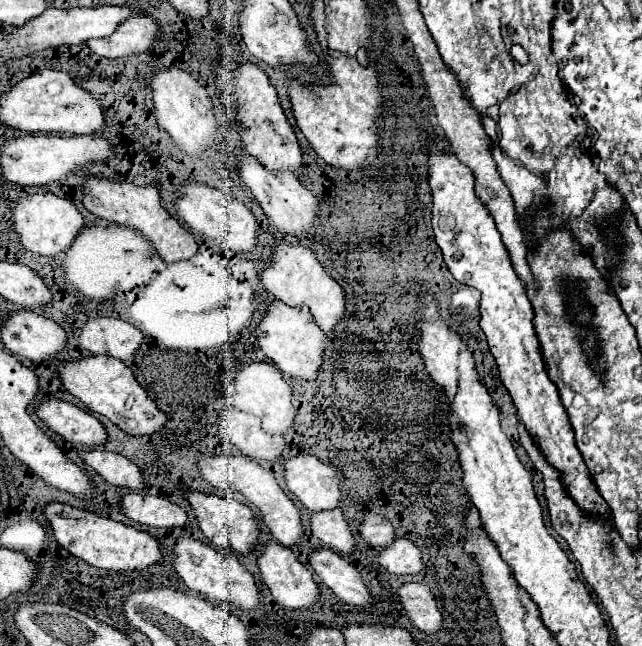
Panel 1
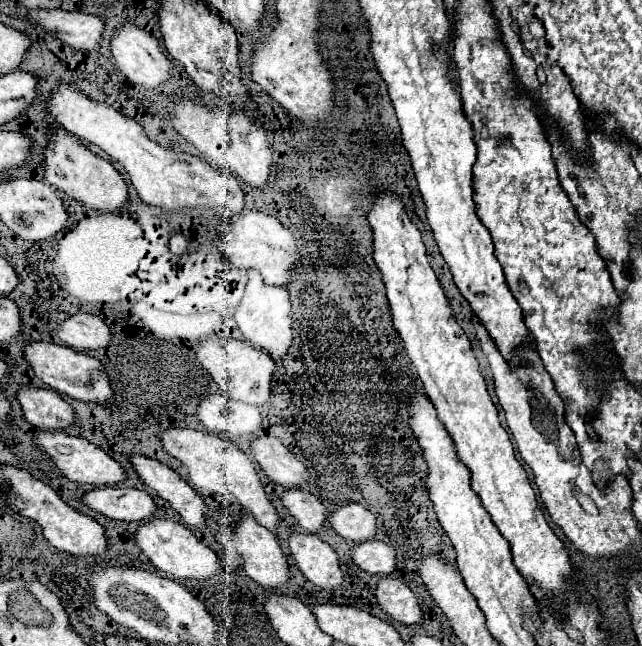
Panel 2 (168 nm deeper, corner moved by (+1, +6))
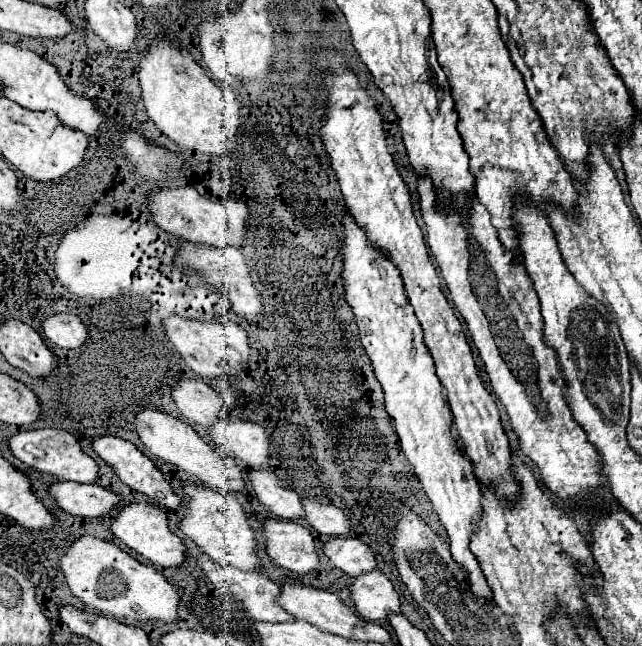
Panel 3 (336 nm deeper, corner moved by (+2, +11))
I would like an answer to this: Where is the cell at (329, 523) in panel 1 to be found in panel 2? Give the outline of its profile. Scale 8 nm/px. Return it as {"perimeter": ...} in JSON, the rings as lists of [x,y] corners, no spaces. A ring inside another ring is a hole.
{"perimeter":[[[286,490],[282,494],[282,504],[304,530],[312,534],[322,530],[326,522],[326,506],[314,494],[302,490]]]}

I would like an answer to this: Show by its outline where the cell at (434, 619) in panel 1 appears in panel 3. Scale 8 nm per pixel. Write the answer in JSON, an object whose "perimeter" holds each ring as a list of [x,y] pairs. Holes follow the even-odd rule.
{"perimeter":[[[379,569],[353,579],[351,599],[355,611],[367,621],[385,619],[387,611],[399,613],[399,595],[393,589],[393,583]]]}

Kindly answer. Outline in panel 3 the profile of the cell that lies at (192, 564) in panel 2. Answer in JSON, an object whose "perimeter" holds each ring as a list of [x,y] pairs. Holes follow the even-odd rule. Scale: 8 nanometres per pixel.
{"perimeter":[[[129,503],[125,505],[117,517],[111,519],[111,533],[121,539],[129,549],[151,561],[159,567],[177,567],[185,561],[185,545],[183,541],[169,531],[167,527],[167,515],[159,507],[153,507],[149,503]]]}

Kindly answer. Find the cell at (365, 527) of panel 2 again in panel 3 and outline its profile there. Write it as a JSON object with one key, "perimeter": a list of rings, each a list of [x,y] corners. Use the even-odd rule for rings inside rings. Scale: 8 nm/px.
{"perimeter":[[[303,499],[305,521],[323,537],[341,537],[351,531],[349,519],[345,517],[343,509],[333,505],[321,505],[309,499]]]}

